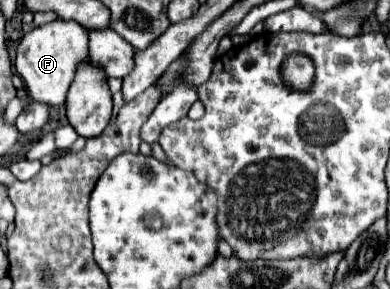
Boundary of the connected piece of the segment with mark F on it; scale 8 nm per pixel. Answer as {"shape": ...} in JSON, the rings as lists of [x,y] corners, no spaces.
{"shape":[[[52,21],[40,29],[26,33],[20,39],[16,51],[16,73],[22,77],[28,95],[48,107],[60,107],[66,103],[66,93],[74,81],[76,69],[88,63],[88,33],[76,21]]]}

